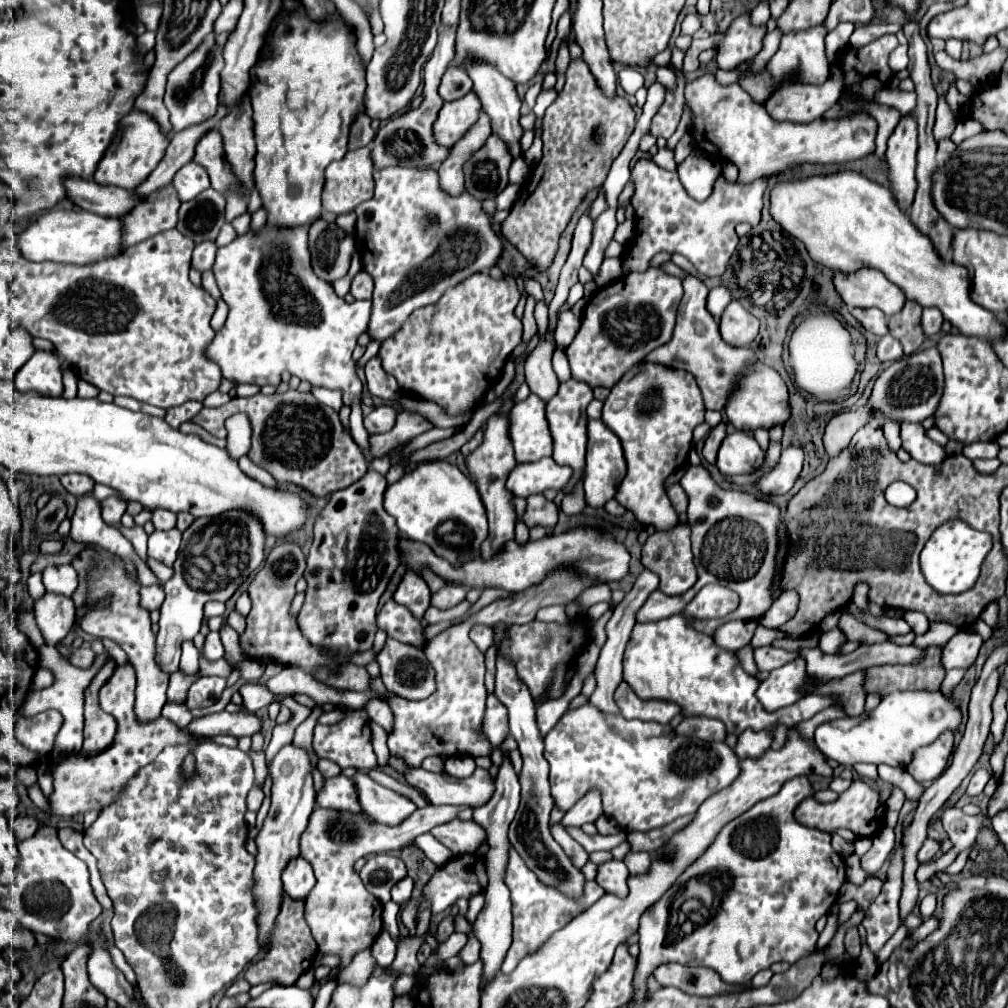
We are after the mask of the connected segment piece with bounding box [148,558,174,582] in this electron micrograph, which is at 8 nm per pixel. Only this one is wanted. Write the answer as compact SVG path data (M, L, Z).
M152 558L148 560L148 566L150 566L150 570L158 576L158 580L162 580L162 582L166 582L166 580L170 580L170 578L174 576L174 570L172 570L172 568L168 568L168 566L152 560Z

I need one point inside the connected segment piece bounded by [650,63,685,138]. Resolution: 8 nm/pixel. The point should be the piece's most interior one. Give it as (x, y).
(666, 120)

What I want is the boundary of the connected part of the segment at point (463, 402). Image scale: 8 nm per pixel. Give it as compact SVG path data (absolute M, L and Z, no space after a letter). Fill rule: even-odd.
M476 272L464 282L448 288L434 306L414 310L402 328L382 342L378 352L382 368L398 380L404 394L436 402L446 410L448 416L474 410L490 390L490 380L496 382L500 378L512 350L522 342L522 322L514 314L518 300L520 292L516 280L510 274L504 278L492 278L486 272Z

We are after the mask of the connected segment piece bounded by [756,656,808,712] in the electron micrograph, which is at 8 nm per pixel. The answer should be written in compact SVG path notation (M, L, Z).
M800 656L794 662L788 662L782 668L772 670L770 676L764 682L760 682L756 696L768 712L776 712L798 702L798 688L804 686L806 682L806 664L804 658Z

